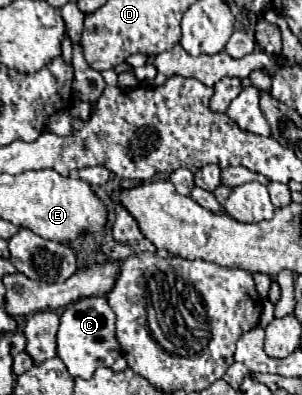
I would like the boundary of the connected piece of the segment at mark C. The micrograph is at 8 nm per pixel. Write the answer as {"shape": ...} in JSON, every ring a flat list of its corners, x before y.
{"shape":[[86,297,70,303,60,315,58,329,58,357,68,367,72,377,90,379,98,367,112,367,120,355,120,345,114,333,116,315,104,297]]}

